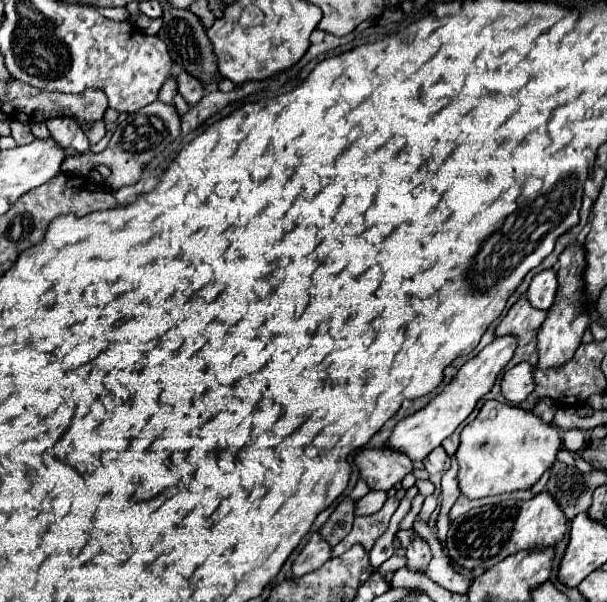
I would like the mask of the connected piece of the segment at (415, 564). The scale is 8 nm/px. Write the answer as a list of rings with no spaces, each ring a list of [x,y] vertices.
[[[414,534],[410,546],[406,548],[406,558],[408,558],[408,568],[410,570],[416,570],[416,572],[422,572],[426,568],[426,564],[430,562],[432,554],[430,554],[430,546],[428,546],[428,540]]]

